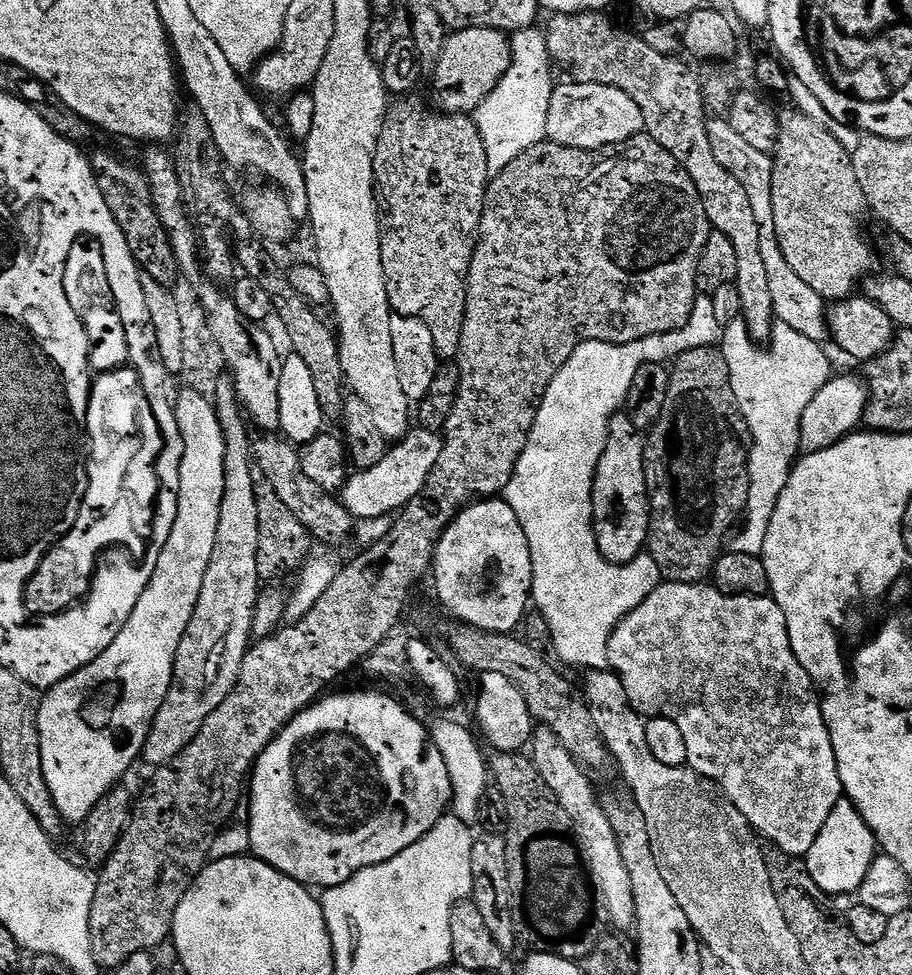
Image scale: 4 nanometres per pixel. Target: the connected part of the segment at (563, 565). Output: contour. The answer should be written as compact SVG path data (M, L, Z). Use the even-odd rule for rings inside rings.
M703 294L697 295L696 305L690 314L690 322L686 322L686 326L682 326L673 332L666 334L654 334L650 338L642 338L638 342L626 342L625 344L607 344L606 342L586 342L580 344L574 350L574 354L570 354L570 358L566 362L566 366L562 366L562 370L558 370L558 374L554 378L554 382L550 382L550 386L546 390L544 400L540 403L540 409L536 415L536 421L532 427L532 433L528 439L528 445L523 454L518 458L518 466L514 470L514 474L510 478L510 482L502 493L503 499L508 501L510 510L514 510L514 514L518 514L518 522L522 522L522 530L526 534L526 542L530 542L530 558L532 559L532 599L531 603L534 608L540 611L542 619L548 623L548 632L552 635L552 644L556 647L556 652L568 664L573 664L576 668L584 668L583 670L604 670L609 667L608 663L608 643L614 634L617 624L621 624L625 618L635 610L638 606L642 606L642 602L649 596L655 588L659 588L662 583L662 577L658 570L658 562L654 562L654 558L647 554L641 554L633 558L630 564L611 564L606 562L606 558L602 558L602 554L598 550L598 542L596 535L592 529L592 480L596 477L596 467L602 458L602 450L608 441L608 424L612 421L613 416L617 415L618 410L625 407L628 399L628 391L630 390L630 382L634 382L634 374L638 374L638 370L647 364L663 364L675 362L682 354L686 354L690 350L701 347L704 332L717 331L718 325L714 318L714 302L711 296Z

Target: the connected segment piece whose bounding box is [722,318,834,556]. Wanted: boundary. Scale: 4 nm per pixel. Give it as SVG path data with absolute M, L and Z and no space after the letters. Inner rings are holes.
M742 318L731 320L723 332L722 351L730 370L734 398L741 414L744 415L744 421L750 433L748 501L742 517L744 529L740 533L737 531L731 537L730 544L738 554L760 556L764 551L766 530L770 530L770 518L774 518L774 506L778 506L778 498L782 498L782 490L786 490L788 473L791 472L793 464L796 463L802 452L800 447L802 414L806 414L806 406L810 406L810 398L814 398L814 394L818 394L818 390L822 390L822 386L826 386L826 382L832 379L834 369L832 369L831 362L828 361L827 354L820 349L823 347L817 341L806 338L806 334L798 334L798 330L790 330L790 326L785 324L773 323L772 338L767 347L761 346L750 338L748 327Z

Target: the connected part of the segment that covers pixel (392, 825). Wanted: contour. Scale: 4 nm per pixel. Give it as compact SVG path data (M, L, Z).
M340 692L337 696L327 696L303 708L268 743L266 750L256 760L256 767L250 773L250 787L246 792L246 808L248 804L246 825L249 830L251 855L312 890L333 888L354 878L354 874L362 870L378 868L387 860L399 858L408 851L410 846L414 846L414 842L418 842L418 838L425 836L439 820L445 819L452 803L450 774L447 773L442 754L438 752L436 745L430 742L429 729L424 724L420 725L398 701L390 696L382 696L374 692Z

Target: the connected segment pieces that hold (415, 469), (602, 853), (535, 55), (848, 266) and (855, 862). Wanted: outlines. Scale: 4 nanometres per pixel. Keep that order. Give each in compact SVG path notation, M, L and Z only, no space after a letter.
M416 426L403 440L393 443L386 458L378 466L356 470L338 493L338 499L353 521L373 520L379 516L392 516L408 505L426 486L430 470L434 470L438 457L442 455L443 435Z
M537 727L532 734L530 745L530 759L532 764L542 774L542 782L550 786L550 794L558 798L558 806L571 819L572 829L576 840L580 844L580 851L584 853L585 864L589 867L592 878L593 891L602 901L603 909L609 917L609 923L617 931L631 931L636 923L636 907L634 906L633 884L620 854L619 842L614 828L606 814L606 809L596 797L592 789L593 777L580 766L569 750L562 746L558 736L548 728Z
M533 26L521 32L511 33L512 61L510 70L494 86L494 90L477 106L474 119L482 134L482 142L486 146L486 162L489 173L495 174L506 170L518 154L530 150L530 146L543 144L546 130L546 114L550 114L550 98L554 87L552 71L554 65L544 32Z
M797 110L779 113L780 133L776 151L772 156L772 185L770 206L774 210L774 230L782 258L826 302L846 300L861 287L866 274L876 264L877 253L863 240L864 212L869 211L868 200L858 186L858 174L854 174L852 154L838 142L838 138L818 121Z
M841 798L834 810L830 810L830 818L826 818L822 830L818 830L818 838L814 838L814 846L810 846L806 863L810 878L814 878L822 891L829 897L844 896L860 888L877 855L876 836L866 826L855 806L846 798Z

